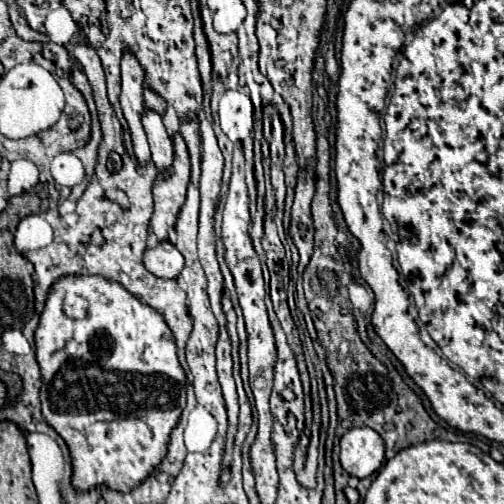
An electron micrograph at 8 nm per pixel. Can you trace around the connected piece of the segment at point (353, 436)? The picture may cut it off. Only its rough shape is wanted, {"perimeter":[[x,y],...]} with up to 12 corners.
{"perimeter":[[370,427],[340,441],[342,469],[364,479],[384,463],[384,441]]}

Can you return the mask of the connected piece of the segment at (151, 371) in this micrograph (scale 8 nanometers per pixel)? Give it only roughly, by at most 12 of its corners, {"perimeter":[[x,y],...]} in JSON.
{"perimeter":[[66,275],[34,333],[72,485],[132,491],[186,407],[164,319]]}

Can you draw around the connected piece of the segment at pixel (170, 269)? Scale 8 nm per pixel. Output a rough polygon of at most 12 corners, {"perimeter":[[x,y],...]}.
{"perimeter":[[172,243],[144,253],[144,265],[160,279],[178,279],[184,257]]}

